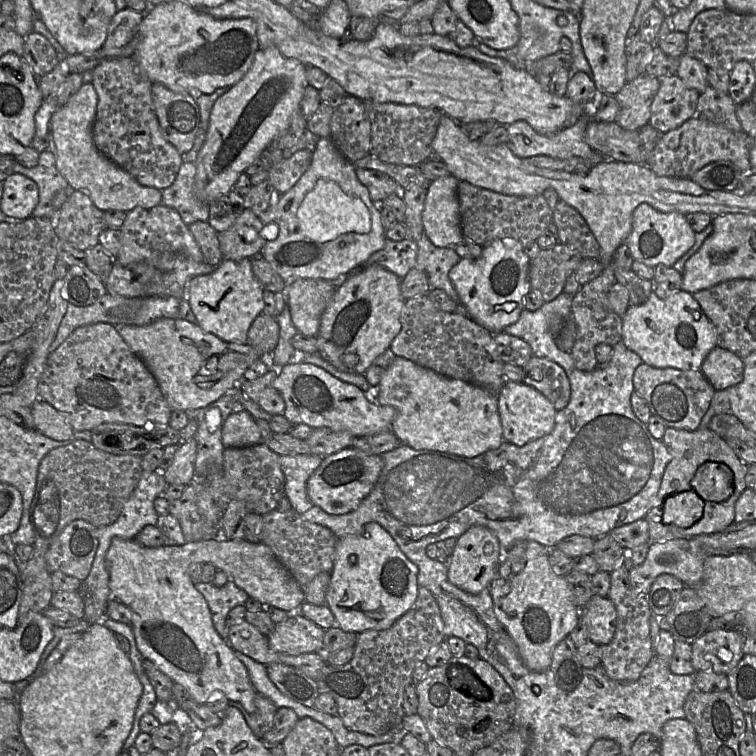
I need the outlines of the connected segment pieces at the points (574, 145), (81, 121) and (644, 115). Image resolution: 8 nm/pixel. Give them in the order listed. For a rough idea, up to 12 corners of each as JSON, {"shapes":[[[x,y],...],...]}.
{"shapes":[[[588,117],[553,134],[525,121],[507,125],[507,146],[519,158],[589,157]],[[84,83],[50,120],[56,167],[102,210],[162,204],[93,142]],[[643,74],[615,95],[617,123],[627,130],[649,124],[660,78]]]}

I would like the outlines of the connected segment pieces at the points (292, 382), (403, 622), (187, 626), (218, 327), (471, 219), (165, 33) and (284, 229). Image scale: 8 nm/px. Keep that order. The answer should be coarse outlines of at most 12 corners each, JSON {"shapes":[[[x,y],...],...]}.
{"shapes":[[[309,363],[278,369],[292,424],[354,437],[391,430],[395,408]],[[418,587],[388,629],[357,634],[354,655],[317,682],[350,730],[401,725],[414,669],[446,640]],[[114,537],[110,600],[144,659],[192,699],[254,713],[245,665],[188,568],[209,563],[295,613],[298,582],[263,543],[145,547]],[[250,258],[192,277],[197,324],[248,343],[264,308]],[[459,181],[464,238],[526,245],[553,221],[542,194],[505,195]],[[150,6],[132,58],[151,83],[212,94],[260,49],[251,18]],[[330,137],[259,217],[285,281],[332,281],[385,246],[380,207]]]}

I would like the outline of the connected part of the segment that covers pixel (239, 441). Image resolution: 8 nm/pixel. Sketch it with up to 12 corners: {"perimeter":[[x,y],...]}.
{"perimeter":[[235,409],[222,427],[225,448],[262,443],[255,418]]}

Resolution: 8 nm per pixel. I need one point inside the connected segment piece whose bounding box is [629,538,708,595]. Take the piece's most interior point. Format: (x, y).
(674, 557)

